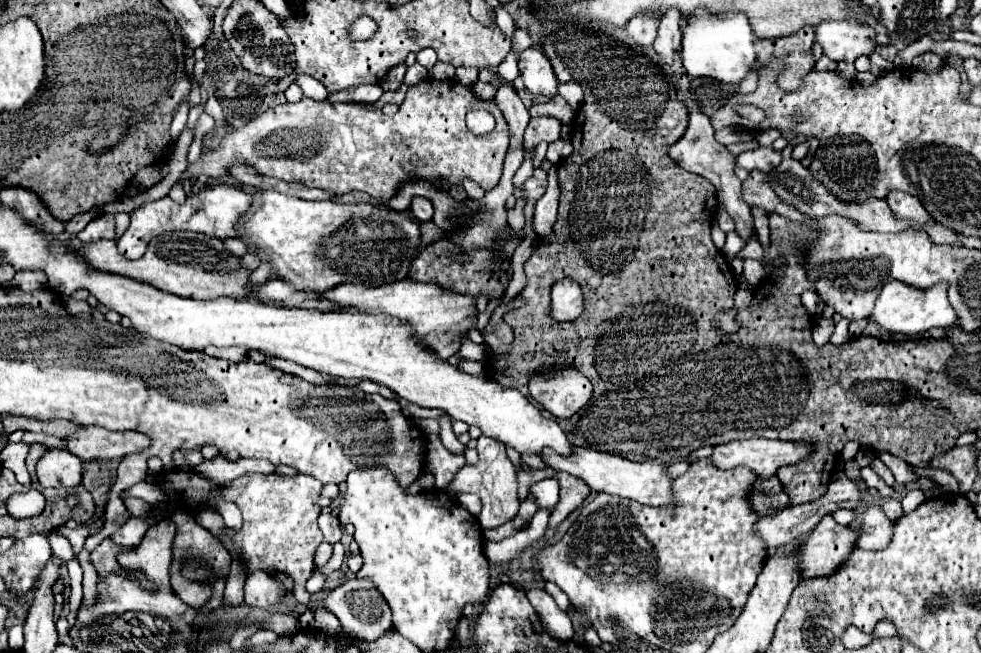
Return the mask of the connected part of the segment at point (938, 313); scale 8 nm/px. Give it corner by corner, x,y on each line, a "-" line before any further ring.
890,281
880,291
880,295
876,299
876,309
870,319
876,321
886,331
902,333
908,337
920,337
932,327
952,327
956,323
958,315
954,313
954,307
948,301
946,283
938,283
928,289
916,289
902,281

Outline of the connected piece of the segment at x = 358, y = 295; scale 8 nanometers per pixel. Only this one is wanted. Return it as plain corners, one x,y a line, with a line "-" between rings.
404,279
382,287
338,285
336,289
326,291
324,297
350,311
362,311
374,315
386,313
410,323
418,331
418,337
444,359
456,355
460,349
460,339
468,337
468,331
476,329
476,317
478,317
476,299
472,295
442,289
436,283
420,283
420,281

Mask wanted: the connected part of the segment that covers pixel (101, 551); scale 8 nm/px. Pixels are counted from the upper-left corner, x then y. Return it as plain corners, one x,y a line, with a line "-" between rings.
104,539
90,555
92,565
96,567
98,573
108,575
108,573
116,573
118,571
118,563
116,563
116,555
122,551
124,547
112,543
110,539

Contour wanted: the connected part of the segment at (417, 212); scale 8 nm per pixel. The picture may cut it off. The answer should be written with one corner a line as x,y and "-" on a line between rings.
414,197
412,205
410,205
410,211
420,221
432,221
432,215
434,215
434,209
432,209
430,201
424,199
424,197

